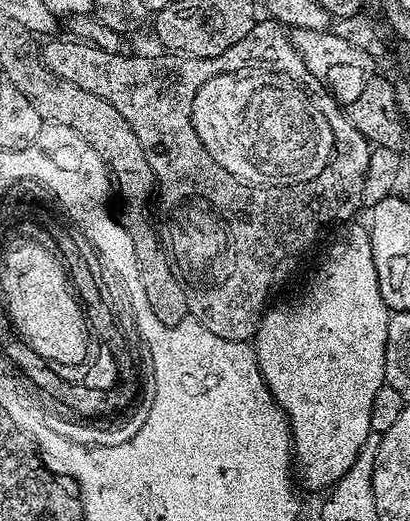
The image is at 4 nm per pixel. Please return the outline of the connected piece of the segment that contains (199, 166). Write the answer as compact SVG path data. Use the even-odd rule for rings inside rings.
M258 20L254 28L250 28L242 40L238 40L238 44L230 44L226 52L209 58L191 58L171 52L159 52L153 58L131 58L128 52L106 52L89 42L61 36L45 41L40 48L46 68L54 72L56 78L78 84L78 88L86 88L86 92L94 92L94 96L102 96L102 100L114 104L130 128L134 128L134 136L138 136L138 144L142 144L142 152L146 152L150 168L154 168L158 202L160 198L160 210L164 213L160 226L158 222L158 237L178 284L182 284L182 292L186 292L188 313L200 321L202 328L214 332L214 336L235 342L255 339L272 289L282 285L291 276L296 261L315 244L320 229L332 226L335 222L353 221L351 218L355 216L356 209L361 209L364 200L366 170L373 151L368 139L348 119L345 107L327 89L323 77L314 75L306 68L302 56L295 50L289 31L278 22L265 21ZM245 72L281 74L308 97L310 104L322 112L326 124L330 124L336 141L334 157L327 168L314 176L314 180L293 186L251 186L249 182L230 176L230 172L226 172L226 168L222 168L222 164L218 164L214 156L206 152L202 140L198 140L198 132L194 132L192 123L192 105L198 88L219 74Z

